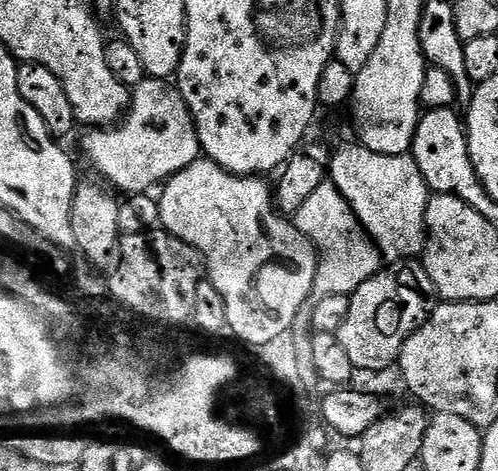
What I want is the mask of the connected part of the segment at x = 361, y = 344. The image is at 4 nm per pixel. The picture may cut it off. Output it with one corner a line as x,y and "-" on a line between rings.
406,259
396,265
386,265
374,277
367,279
349,297
347,319
343,319
343,327
337,335
338,343
347,351
354,370
366,369
369,373
377,373
380,369
389,369
398,364
401,348
405,341
421,324
429,320
430,315
439,304
437,288
431,283
431,275
427,275
424,264
417,259

